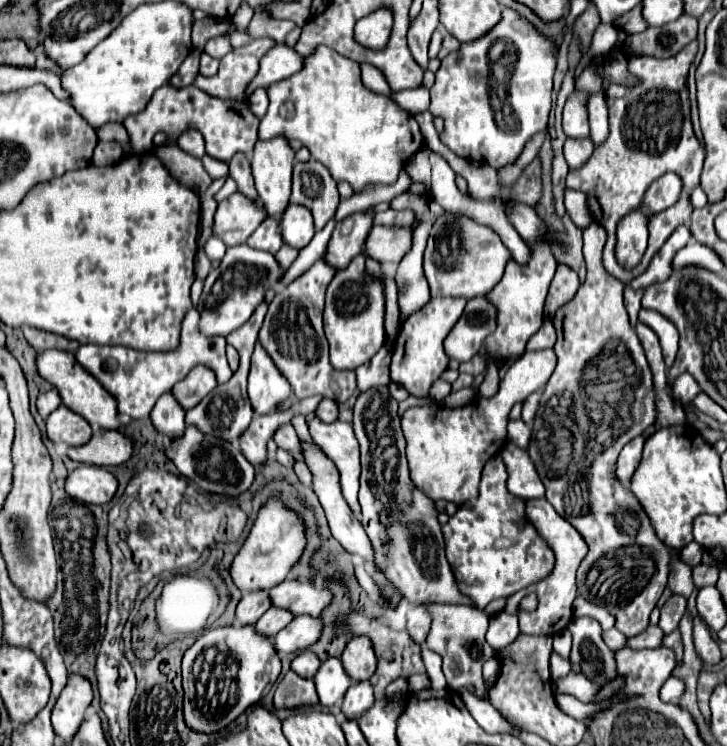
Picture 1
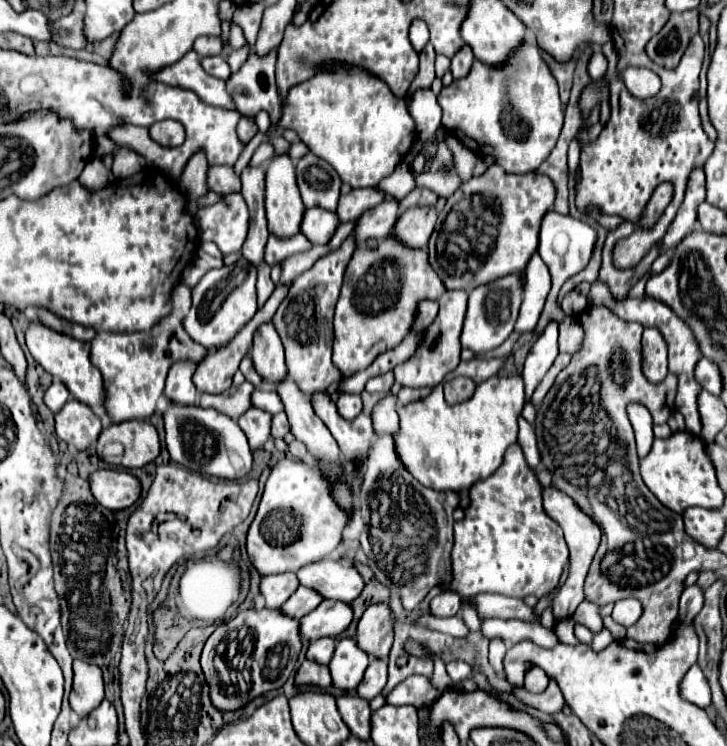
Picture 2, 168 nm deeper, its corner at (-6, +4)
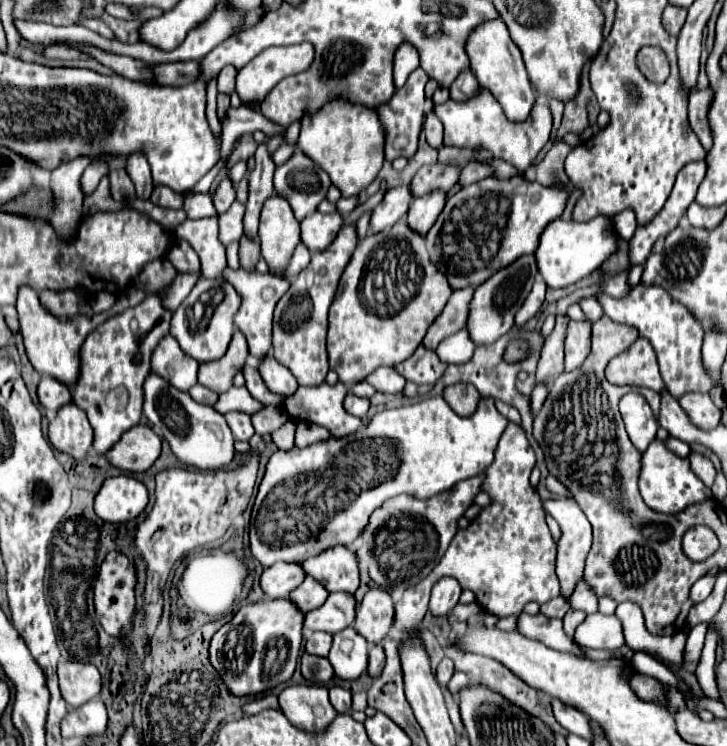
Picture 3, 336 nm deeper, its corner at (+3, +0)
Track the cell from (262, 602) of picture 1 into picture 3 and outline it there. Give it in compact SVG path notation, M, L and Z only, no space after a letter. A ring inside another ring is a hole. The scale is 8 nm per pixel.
M278 562L264 570L260 578L260 586L268 598L288 598L290 592L304 582L304 578L306 578L306 572L302 570L300 564Z

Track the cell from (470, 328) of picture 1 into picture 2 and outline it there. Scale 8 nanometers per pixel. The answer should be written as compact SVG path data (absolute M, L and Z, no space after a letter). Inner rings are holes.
M509 274L491 284L475 288L469 294L467 316L461 332L461 346L473 350L475 356L481 356L489 350L495 350L499 344L503 344L503 340L513 332L513 324L517 320L521 300L523 300L523 286L519 274Z

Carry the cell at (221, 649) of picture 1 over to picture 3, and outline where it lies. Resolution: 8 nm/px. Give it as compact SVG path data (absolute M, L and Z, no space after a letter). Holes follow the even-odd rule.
M266 598L242 606L232 622L224 624L210 642L210 662L230 686L230 692L236 696L260 694L290 680L298 664L302 622L304 614L288 598Z

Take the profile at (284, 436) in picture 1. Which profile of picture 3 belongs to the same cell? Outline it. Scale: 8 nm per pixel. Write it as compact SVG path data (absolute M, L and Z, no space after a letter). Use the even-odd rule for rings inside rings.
M264 406L262 410L254 412L250 418L256 434L264 436L278 430L288 420L288 414L286 410L282 410L282 406Z

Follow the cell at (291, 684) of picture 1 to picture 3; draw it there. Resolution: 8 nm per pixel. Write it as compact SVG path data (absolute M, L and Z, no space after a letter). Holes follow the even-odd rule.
M304 654L300 660L302 676L314 684L326 684L334 676L334 668L330 666L328 658L318 658L314 654Z

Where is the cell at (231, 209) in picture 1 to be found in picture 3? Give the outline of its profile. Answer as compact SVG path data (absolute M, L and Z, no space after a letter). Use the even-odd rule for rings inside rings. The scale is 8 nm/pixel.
M218 218L186 220L176 228L176 234L190 242L190 246L200 256L200 276L218 278L226 268L224 246L218 240Z

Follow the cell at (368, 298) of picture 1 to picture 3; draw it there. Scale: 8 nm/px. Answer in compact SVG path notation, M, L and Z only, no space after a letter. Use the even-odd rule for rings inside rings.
M400 218L396 226L386 228L384 232L368 234L360 240L346 266L330 308L330 368L338 374L340 382L352 386L380 366L398 366L422 344L428 326L442 314L452 292L454 288L446 282L446 274L428 258L426 238L414 232L406 224L406 218ZM376 278L394 278L394 288L388 290L388 302L384 306L380 306L376 298L366 296L364 286L374 284Z

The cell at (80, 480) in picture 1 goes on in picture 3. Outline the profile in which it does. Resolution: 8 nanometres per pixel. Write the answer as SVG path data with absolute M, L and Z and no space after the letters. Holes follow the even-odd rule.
M130 476L108 478L96 496L96 514L104 522L128 522L138 518L148 504L148 490Z

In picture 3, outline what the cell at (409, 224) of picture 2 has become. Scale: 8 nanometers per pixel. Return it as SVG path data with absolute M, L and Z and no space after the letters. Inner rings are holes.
M432 190L430 194L424 194L422 198L414 198L408 212L408 226L420 234L426 234L430 226L436 222L438 214L442 212L446 198L448 196L442 190Z

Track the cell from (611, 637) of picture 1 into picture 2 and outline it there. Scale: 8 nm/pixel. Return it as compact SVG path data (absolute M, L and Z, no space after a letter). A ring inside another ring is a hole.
M584 600L573 614L572 619L575 623L585 625L590 631L595 634L603 628L603 621L599 613L598 605Z

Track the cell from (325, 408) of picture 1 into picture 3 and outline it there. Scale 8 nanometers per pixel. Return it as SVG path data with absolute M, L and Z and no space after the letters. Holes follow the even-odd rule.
M350 392L350 394L346 396L346 400L344 400L344 408L346 408L352 416L364 418L366 412L368 412L368 408L370 408L370 400L368 400L368 398L358 398L358 396L354 396L354 394Z

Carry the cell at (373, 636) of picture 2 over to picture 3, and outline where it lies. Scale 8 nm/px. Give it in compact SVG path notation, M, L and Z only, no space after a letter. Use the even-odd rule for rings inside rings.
M370 588L358 608L354 628L370 644L382 642L394 622L394 602L392 596L382 588Z

